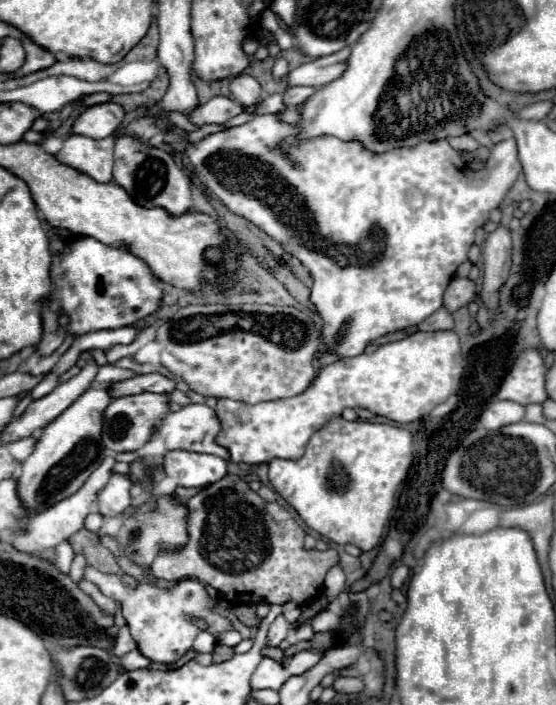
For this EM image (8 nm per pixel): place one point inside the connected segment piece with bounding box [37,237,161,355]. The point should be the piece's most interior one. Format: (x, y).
(100, 287)

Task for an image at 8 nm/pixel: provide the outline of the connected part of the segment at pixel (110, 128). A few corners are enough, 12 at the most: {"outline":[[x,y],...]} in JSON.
{"outline":[[113,101],[77,117],[71,133],[103,139],[117,131],[125,109]]}

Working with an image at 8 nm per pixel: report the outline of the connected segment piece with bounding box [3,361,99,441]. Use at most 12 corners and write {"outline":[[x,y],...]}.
{"outline":[[99,365],[33,401],[3,431],[5,441],[35,435],[83,395]]}

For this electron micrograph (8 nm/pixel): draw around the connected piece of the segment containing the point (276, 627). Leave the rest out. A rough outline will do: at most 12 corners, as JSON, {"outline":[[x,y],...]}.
{"outline":[[277,615],[267,645],[277,645],[287,637],[289,627],[285,615]]}

